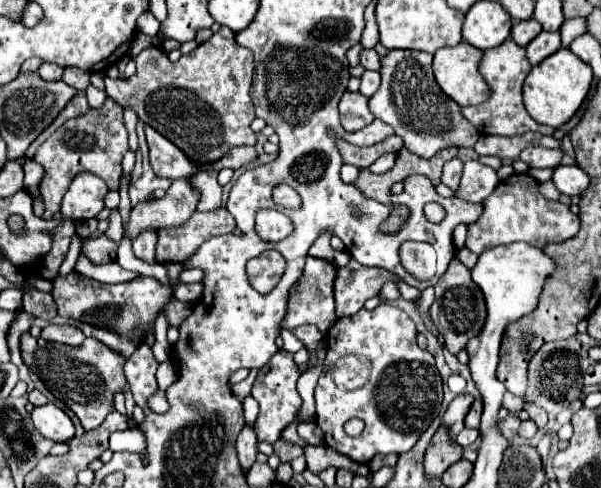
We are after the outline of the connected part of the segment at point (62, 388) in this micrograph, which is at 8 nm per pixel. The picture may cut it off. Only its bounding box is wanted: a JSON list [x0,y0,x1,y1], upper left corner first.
[21,334,127,430]

